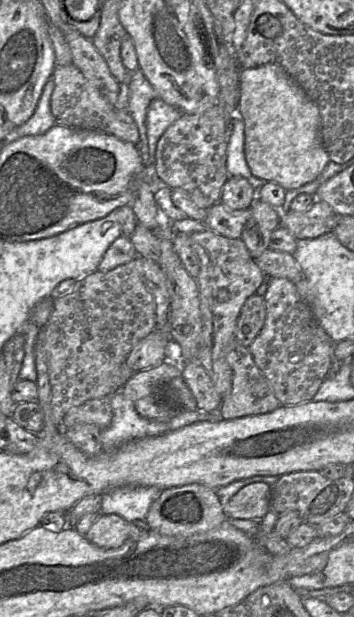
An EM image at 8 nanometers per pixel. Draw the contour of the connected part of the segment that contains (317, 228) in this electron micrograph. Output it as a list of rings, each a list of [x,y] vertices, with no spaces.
[[[317,200],[304,212],[280,212],[279,226],[288,229],[297,240],[317,238],[332,232],[338,217],[326,202]]]

